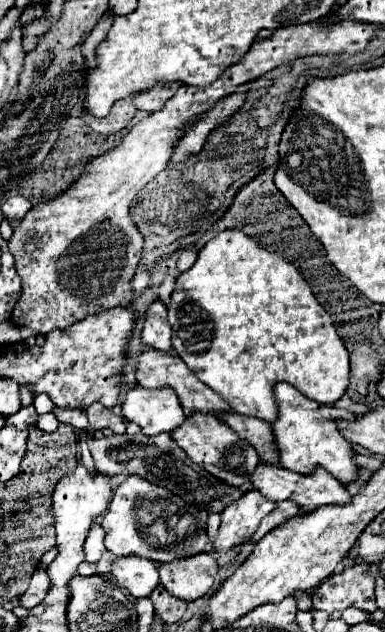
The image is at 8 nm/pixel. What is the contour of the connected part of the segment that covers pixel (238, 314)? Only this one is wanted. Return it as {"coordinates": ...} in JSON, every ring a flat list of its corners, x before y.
{"coordinates":[[233,228,233,230,223,230,219,232,215,238,211,238,197,254,197,260,195,264,181,272,175,280,175,290,171,294,171,302,167,306,169,310,169,324,173,328,173,350,183,358,183,362,195,372,195,376,207,384,209,388,213,388,229,406,231,410,239,412,239,414,245,414,245,416,255,416,255,418,261,418,265,422,273,422,275,416,277,416,277,404,275,404,275,398,273,398,273,386,277,382,289,382,293,384,301,394,305,394,307,398,313,398,315,402,321,402,321,404,333,404,335,400,339,400,343,396,343,392,347,390,349,386,349,354,347,354,347,348,345,344,341,342,341,338,337,336,337,330,333,326,333,322,329,320,329,314,325,312,325,308,315,300,309,284,305,282,305,278,299,274,299,270,289,264,287,260,283,260,279,254,275,252,267,252,265,248,261,248,253,238,245,236,241,230]]}

